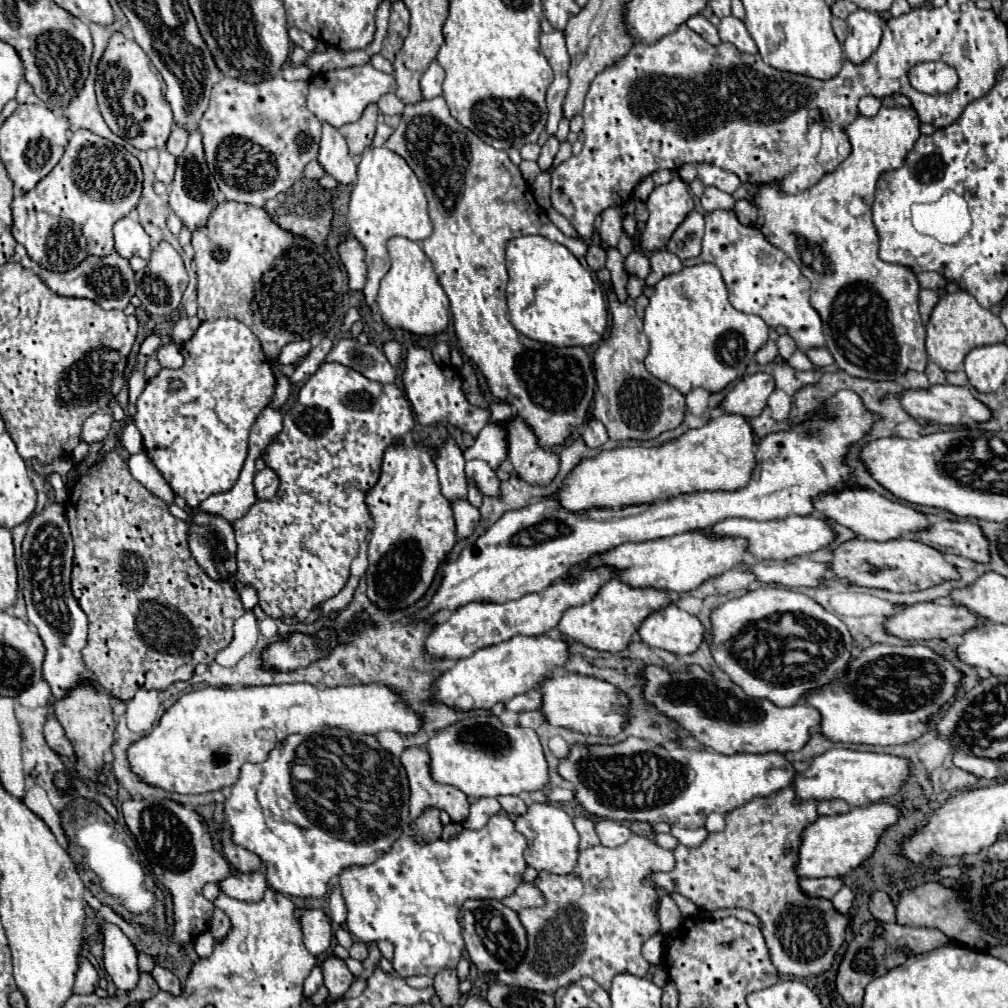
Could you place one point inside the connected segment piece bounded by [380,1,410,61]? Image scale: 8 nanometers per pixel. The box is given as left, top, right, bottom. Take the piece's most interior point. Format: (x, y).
(399, 17)

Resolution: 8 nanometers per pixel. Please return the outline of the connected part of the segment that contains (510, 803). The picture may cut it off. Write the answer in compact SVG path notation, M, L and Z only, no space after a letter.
M506 795L506 797L500 797L498 803L502 805L502 809L506 813L514 813L514 815L522 815L526 811L526 803L518 797L518 795Z

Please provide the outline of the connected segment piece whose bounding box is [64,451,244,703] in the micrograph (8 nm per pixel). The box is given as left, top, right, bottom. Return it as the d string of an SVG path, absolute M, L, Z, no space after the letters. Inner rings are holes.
M110 451L106 455L100 457L100 461L82 477L78 477L78 481L74 483L74 489L70 491L70 499L68 503L64 503L66 507L66 517L70 523L70 531L74 537L74 565L72 565L72 593L80 605L80 609L88 615L88 645L82 651L86 667L94 673L96 681L100 683L100 687L104 687L112 697L128 703L136 691L144 689L156 689L156 691L164 691L168 685L176 683L176 681L188 681L194 675L196 665L204 663L212 663L216 653L222 651L230 641L232 641L232 625L236 621L236 617L240 617L240 613L244 613L240 595L230 587L228 581L212 581L204 569L200 569L200 565L196 565L196 559L192 557L190 549L188 549L188 523L176 519L170 515L168 505L154 497L142 483L138 483L130 471L128 471L128 453L124 451L122 455L118 455L116 451Z

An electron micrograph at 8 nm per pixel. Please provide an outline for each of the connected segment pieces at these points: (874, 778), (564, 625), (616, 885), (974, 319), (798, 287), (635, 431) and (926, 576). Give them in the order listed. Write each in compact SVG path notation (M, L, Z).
M834 747L818 757L814 757L802 773L796 773L794 789L796 797L806 799L844 799L850 807L862 807L874 801L894 797L906 779L910 777L908 759L886 755L886 753L862 753L852 749Z
M610 579L590 603L568 609L562 621L558 623L558 629L564 637L572 641L580 641L598 651L616 653L628 647L628 641L632 641L632 637L638 633L640 623L650 613L664 609L668 603L670 603L670 597L662 589L636 589L620 579Z
M632 835L624 845L620 847L588 847L580 851L576 869L568 875L554 875L548 871L540 871L534 885L540 889L546 903L542 907L534 909L522 909L518 911L518 917L526 929L528 935L528 949L524 955L524 961L514 971L504 973L484 973L482 981L488 981L494 977L500 983L526 987L542 993L554 995L560 987L568 987L570 983L580 981L582 977L592 977L598 981L604 989L610 989L610 981L616 973L628 971L638 977L644 977L650 969L650 963L642 957L642 943L660 931L660 925L648 925L648 905L634 905L634 887L644 881L644 877L652 871L670 871L674 867L674 855L672 851L666 851L658 847L654 841Z
M954 291L940 297L926 325L926 333L926 351L930 355L930 361L934 361L944 371L958 371L962 367L964 357L974 347L1004 343L1006 339L1006 327L1002 325L1000 317L996 317L990 309L984 309L966 291Z
M732 209L706 213L702 253L682 263L714 263L722 273L722 279L730 293L730 303L738 311L760 315L768 327L786 327L788 335L798 343L802 351L806 351L808 347L824 347L822 319L810 305L810 281L782 249L776 249L760 233L758 227L742 225Z
M614 291L608 297L609 311L614 317L612 335L594 353L594 371L598 391L594 397L592 417L604 423L608 437L616 441L624 439L654 439L664 431L676 429L684 419L684 395L674 387L652 377L644 367L648 353L648 337L642 329L642 319L634 311L634 299L618 303Z
M852 539L848 543L842 543L834 551L834 559L830 561L832 571L836 577L846 577L852 585L862 587L880 587L896 593L910 593L910 591L922 591L932 585L940 585L944 581L960 577L956 567L946 561L946 555L930 545L924 545L918 539L892 539L892 541L868 541L868 539Z

